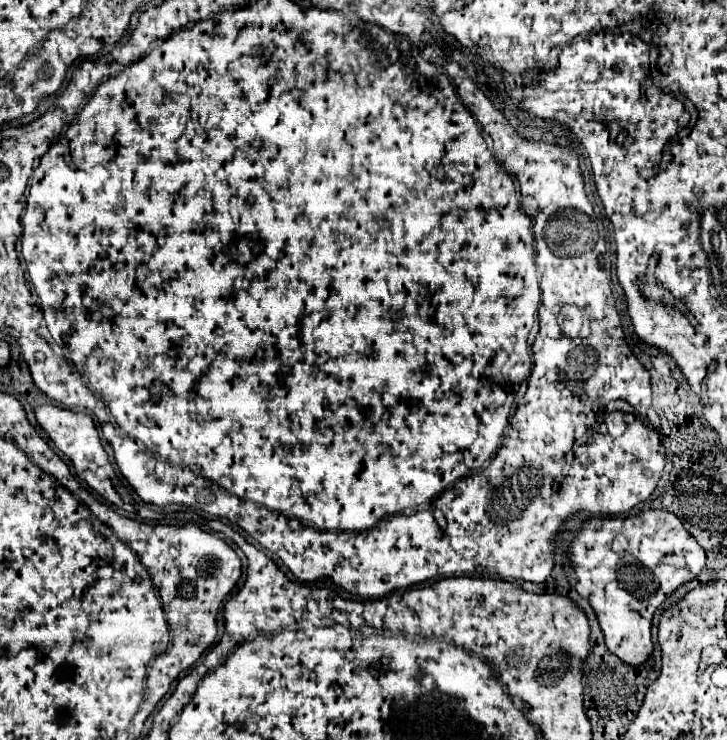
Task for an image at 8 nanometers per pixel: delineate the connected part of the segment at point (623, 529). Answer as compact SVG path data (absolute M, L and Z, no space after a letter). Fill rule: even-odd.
M648 509L638 515L626 519L606 519L594 517L588 521L580 533L574 537L570 545L570 567L566 567L566 577L570 585L590 601L594 607L600 627L604 631L606 647L624 663L632 667L640 667L652 655L652 639L650 627L654 611L662 607L662 603L684 583L692 581L700 575L706 563L706 553L698 545L698 541L684 529L682 521L672 511L656 511Z

